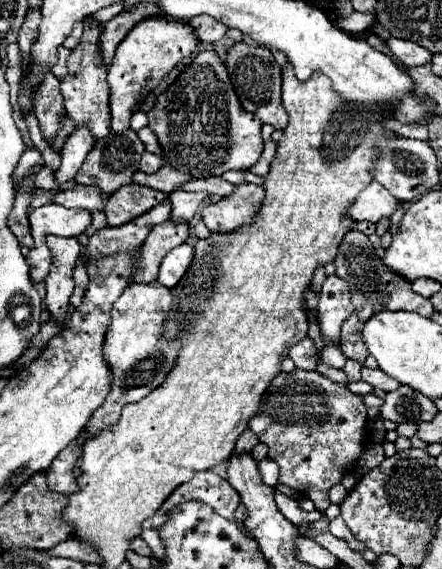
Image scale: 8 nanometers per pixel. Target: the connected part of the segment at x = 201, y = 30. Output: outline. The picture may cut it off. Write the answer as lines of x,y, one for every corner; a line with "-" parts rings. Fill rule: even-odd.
196,16
190,20
190,24
196,28
196,34
200,38
200,42
218,42
226,36
226,26
210,16

